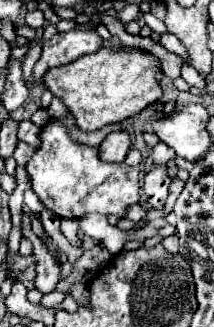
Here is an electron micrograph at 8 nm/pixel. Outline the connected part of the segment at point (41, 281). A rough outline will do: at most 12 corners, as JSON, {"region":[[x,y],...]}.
{"region":[[23,212],[21,229],[33,242],[37,264],[35,288],[43,294],[55,290],[61,278],[61,262],[32,232]]}

